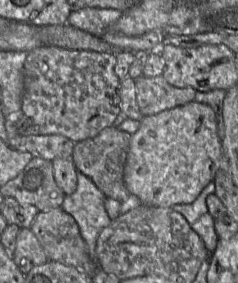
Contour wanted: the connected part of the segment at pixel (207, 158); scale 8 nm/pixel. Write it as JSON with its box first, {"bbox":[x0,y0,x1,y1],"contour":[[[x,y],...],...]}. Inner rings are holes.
{"bbox":[124,101,221,207],"contour":[[[196,101],[174,107],[172,109],[164,110],[155,115],[145,116],[139,121],[138,130],[131,135],[129,147],[127,151],[126,161],[124,165],[124,183],[131,195],[139,198],[142,205],[150,205],[157,207],[172,207],[176,204],[190,204],[193,203],[199,196],[202,189],[211,181],[214,180],[215,173],[221,162],[221,140],[218,136],[218,129],[216,123],[216,116],[210,106]]]}

